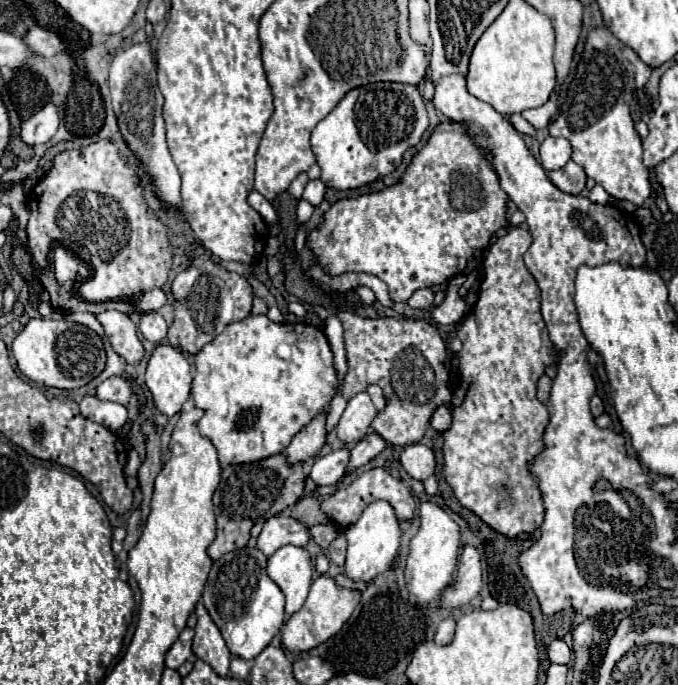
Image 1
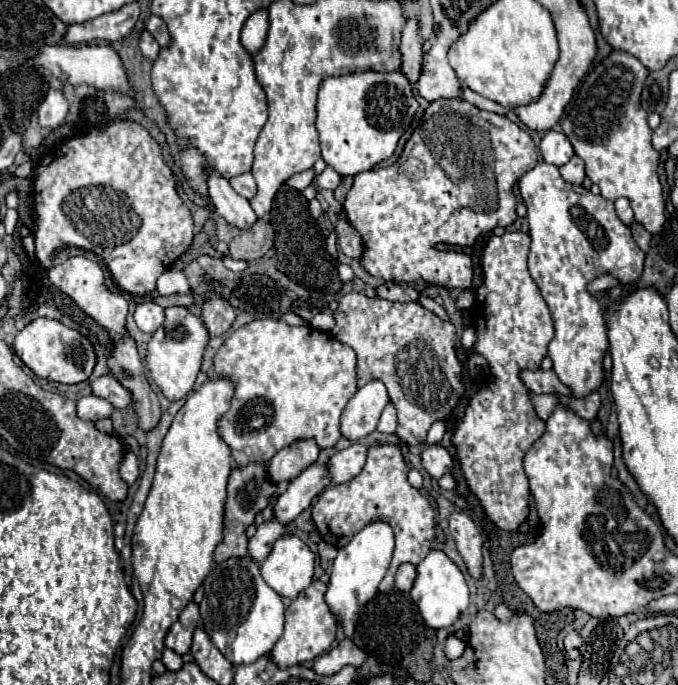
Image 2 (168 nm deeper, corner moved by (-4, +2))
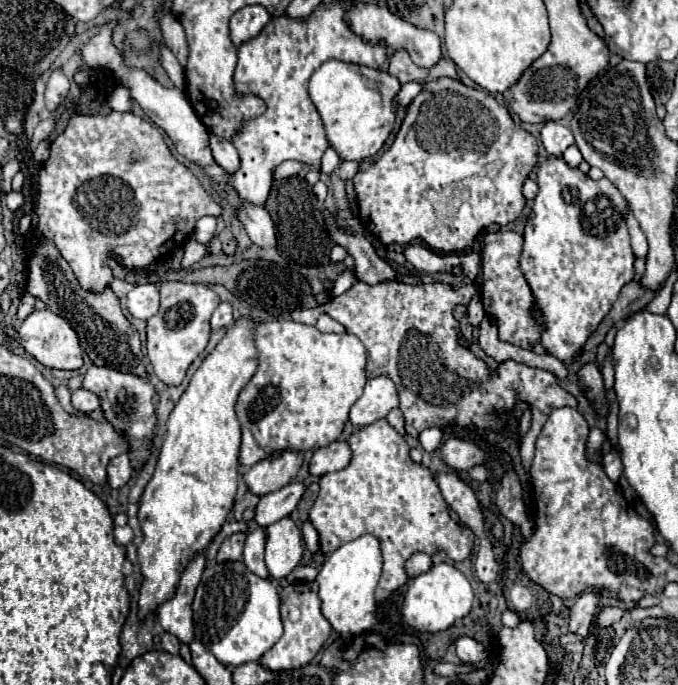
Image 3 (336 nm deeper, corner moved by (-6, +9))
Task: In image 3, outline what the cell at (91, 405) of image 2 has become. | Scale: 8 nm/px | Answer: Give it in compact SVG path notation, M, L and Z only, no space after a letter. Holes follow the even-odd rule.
M78 389L78 391L72 393L72 405L74 405L80 413L92 413L92 411L100 409L100 399L98 399L98 395L94 395L92 391Z

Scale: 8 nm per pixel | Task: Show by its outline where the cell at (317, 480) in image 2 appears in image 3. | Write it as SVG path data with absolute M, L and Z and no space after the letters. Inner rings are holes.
M292 481L292 483L284 485L282 489L264 495L256 507L254 519L258 521L258 525L268 527L268 525L280 521L282 517L288 517L296 509L296 505L300 503L304 493L306 493L306 483Z

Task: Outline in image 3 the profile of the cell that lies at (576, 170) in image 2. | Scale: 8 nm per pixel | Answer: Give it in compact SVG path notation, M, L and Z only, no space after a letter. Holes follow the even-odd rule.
M572 145L572 147L568 147L566 151L564 151L564 161L570 165L570 167L578 167L580 165L580 161L582 161L582 153L578 151L578 147L576 145Z

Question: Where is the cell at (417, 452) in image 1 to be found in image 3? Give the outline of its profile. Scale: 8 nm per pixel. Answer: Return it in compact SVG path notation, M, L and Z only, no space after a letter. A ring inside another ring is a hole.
M456 437L444 441L438 451L440 451L444 465L454 471L466 471L484 461L482 449L478 449L474 443L468 443L468 441L456 439Z

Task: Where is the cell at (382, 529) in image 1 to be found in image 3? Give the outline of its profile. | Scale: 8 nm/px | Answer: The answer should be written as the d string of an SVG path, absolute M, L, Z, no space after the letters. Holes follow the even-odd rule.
M364 533L358 539L338 547L322 565L316 581L320 585L322 615L338 631L340 637L356 637L366 633L376 623L376 601L374 589L382 571L380 539Z

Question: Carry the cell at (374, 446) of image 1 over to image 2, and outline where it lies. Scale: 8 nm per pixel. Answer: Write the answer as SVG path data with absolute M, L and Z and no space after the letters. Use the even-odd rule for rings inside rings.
M352 444L352 446L332 454L326 462L326 468L332 478L332 484L342 484L342 482L350 482L350 478L358 476L364 464L366 464L366 446Z

